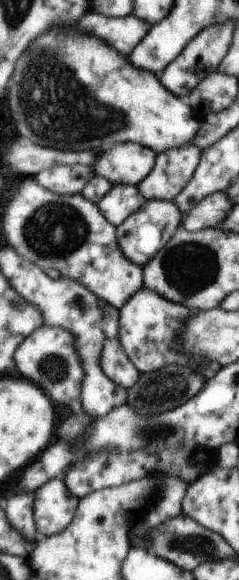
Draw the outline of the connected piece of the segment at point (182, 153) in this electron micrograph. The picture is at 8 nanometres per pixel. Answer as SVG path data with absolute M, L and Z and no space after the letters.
M192 143L157 154L152 172L138 188L145 200L174 200L198 168L201 148Z

